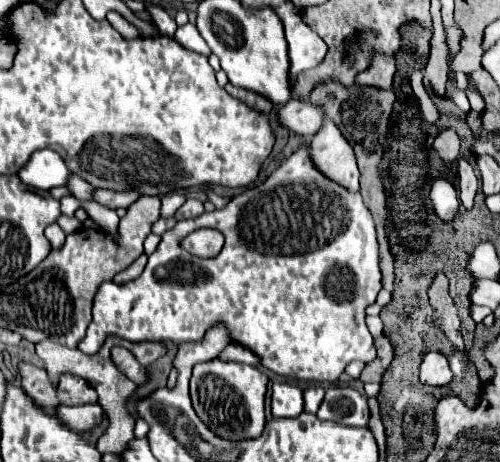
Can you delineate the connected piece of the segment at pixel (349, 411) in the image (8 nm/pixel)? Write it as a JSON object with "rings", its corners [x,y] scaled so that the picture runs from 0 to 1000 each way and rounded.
{"rings":[[[664,833],[652,842],[652,859],[632,898],[636,907],[668,911],[680,920],[728,924],[736,920],[740,890],[732,877],[732,859],[724,851],[716,851],[704,838]]]}

